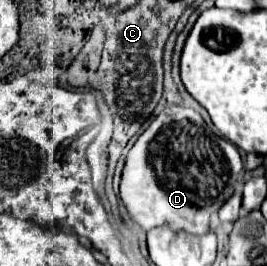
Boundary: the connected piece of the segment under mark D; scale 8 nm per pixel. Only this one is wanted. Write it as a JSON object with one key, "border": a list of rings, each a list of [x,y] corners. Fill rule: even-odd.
{"border":[[[167,106],[137,138],[127,154],[121,176],[121,202],[131,220],[145,232],[167,226],[173,232],[207,234],[211,212],[233,196],[243,172],[243,160],[231,142],[211,132],[199,112]]]}

